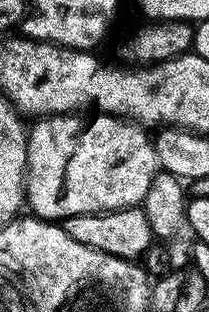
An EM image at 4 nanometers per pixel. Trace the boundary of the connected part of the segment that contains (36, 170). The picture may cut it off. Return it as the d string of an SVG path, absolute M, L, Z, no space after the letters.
M57 116L35 123L28 135L28 173L26 202L35 217L53 224L87 214L109 214L115 210L143 207L147 193L158 173L156 143L145 127L122 118Z

